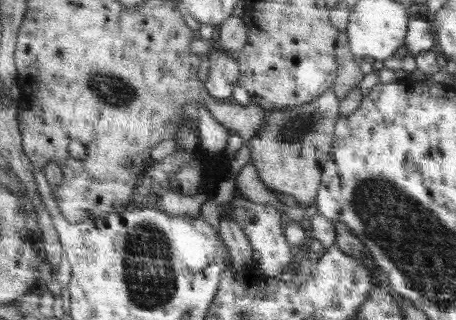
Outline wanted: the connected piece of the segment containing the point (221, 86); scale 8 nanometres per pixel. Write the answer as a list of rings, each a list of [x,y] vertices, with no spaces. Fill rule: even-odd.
[[[213,49],[213,55],[209,55],[209,67],[205,69],[207,77],[203,79],[203,85],[207,89],[207,95],[213,99],[229,101],[229,95],[233,91],[233,83],[237,79],[237,63],[229,55],[219,55],[219,49]]]

